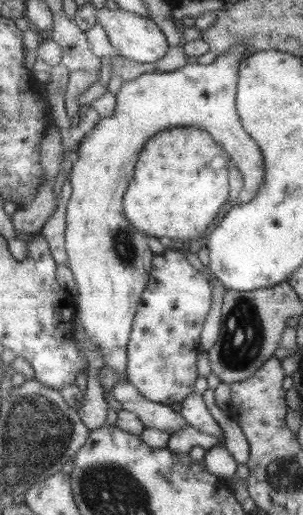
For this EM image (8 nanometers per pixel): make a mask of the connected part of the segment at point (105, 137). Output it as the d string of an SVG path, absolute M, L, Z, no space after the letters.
M234 44L224 54L216 54L215 60L206 66L192 63L170 72L146 72L134 80L123 82L120 90L114 94L116 106L110 116L100 120L88 131L77 144L69 173L71 194L65 208L65 250L68 268L73 275L77 291L74 318L77 318L86 339L96 346L104 356L104 366L112 368L118 378L123 378L126 368L126 345L132 329L136 308L140 296L146 289L153 253L147 245L147 234L134 228L124 216L122 194L132 176L136 154L153 134L170 127L196 127L205 130L221 147L232 166L242 176L243 190L250 196L256 196L258 188L264 182L264 161L260 147L242 128L235 108L237 86L237 66L244 58L246 48Z

